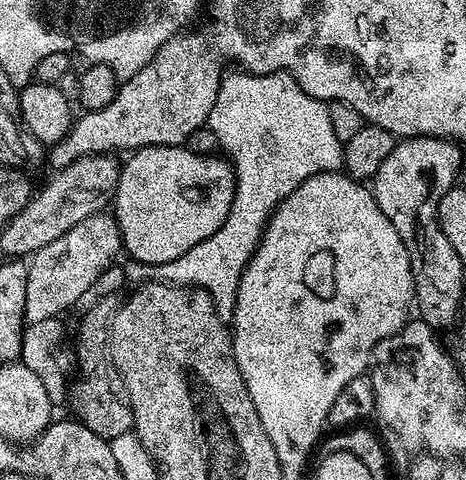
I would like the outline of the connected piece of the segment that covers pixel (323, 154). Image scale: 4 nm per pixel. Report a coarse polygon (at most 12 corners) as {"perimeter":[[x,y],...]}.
{"perimeter":[[226,73],[207,129],[231,159],[227,220],[162,282],[237,285],[281,201],[343,166],[328,105],[290,75]]}

